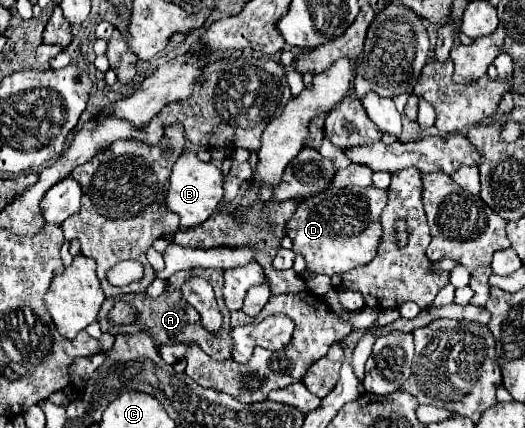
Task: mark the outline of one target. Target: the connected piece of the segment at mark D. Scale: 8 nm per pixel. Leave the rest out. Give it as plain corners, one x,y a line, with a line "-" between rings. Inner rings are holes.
345,187
327,189
297,205
295,215
287,221
287,235
293,241
293,251
301,253
307,267
317,275
333,275
355,269
369,263
377,255
379,239
383,235
379,217
387,205
389,191
369,187

